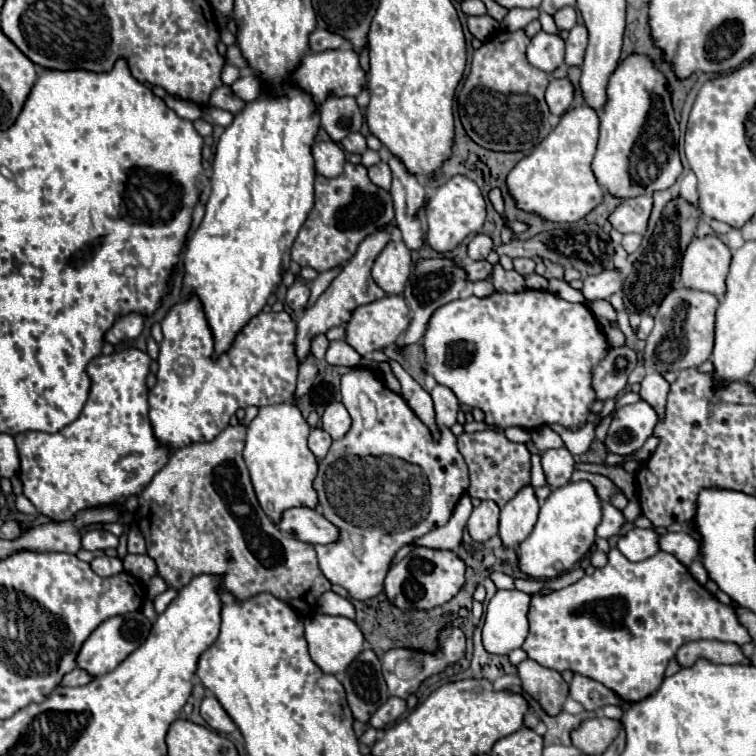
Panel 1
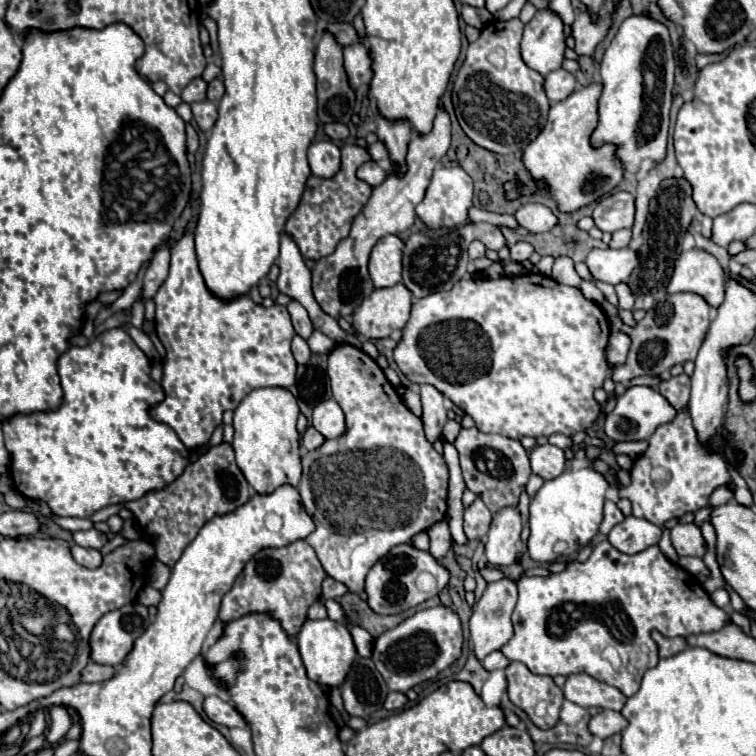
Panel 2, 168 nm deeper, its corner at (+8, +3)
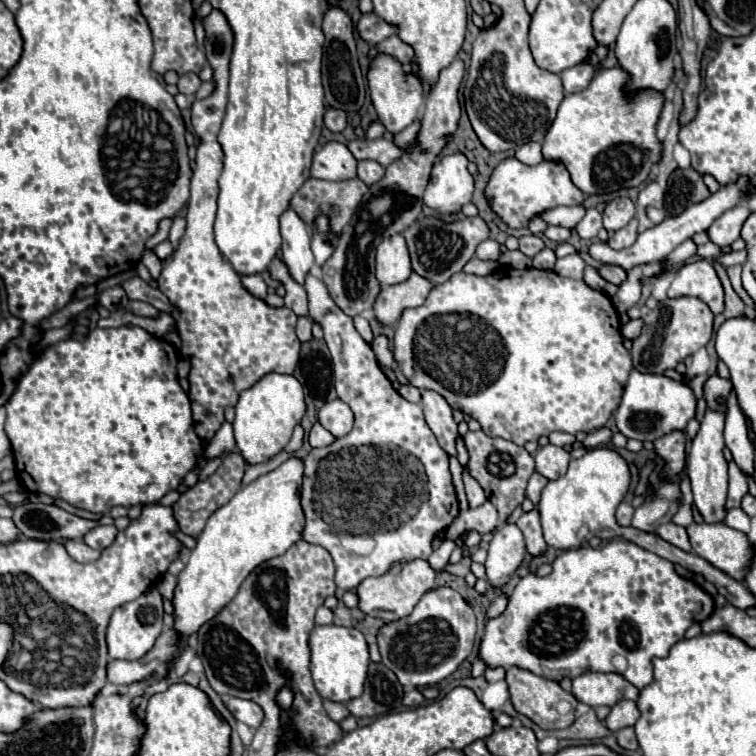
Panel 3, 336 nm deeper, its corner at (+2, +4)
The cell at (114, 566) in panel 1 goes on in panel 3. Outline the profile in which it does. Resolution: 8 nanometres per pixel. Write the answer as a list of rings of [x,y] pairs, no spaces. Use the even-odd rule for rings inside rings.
[[[66,541],[66,551],[78,563],[94,563],[100,557],[100,551],[98,549],[90,549],[84,541]]]

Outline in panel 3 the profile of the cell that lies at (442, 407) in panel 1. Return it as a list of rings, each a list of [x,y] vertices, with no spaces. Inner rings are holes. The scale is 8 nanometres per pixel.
[[[422,391],[422,407],[424,407],[426,423],[436,435],[440,447],[448,455],[456,455],[454,439],[458,435],[458,429],[456,429],[456,421],[452,419],[452,407],[448,405],[448,401],[436,391]]]

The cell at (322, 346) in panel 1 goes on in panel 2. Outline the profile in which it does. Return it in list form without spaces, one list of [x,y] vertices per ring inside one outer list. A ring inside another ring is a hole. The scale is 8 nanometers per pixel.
[[[290,300],[286,308],[288,308],[288,312],[290,312],[290,318],[292,318],[292,324],[294,324],[296,334],[302,336],[302,338],[308,338],[314,328],[312,328],[312,322],[310,322],[310,318],[308,318],[306,308],[304,308],[300,302],[296,302],[296,300]]]

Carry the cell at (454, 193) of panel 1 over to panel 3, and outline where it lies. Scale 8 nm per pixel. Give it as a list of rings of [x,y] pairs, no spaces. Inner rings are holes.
[[[460,153],[446,155],[434,163],[430,183],[424,193],[424,205],[444,213],[458,213],[472,201],[474,177],[468,173],[468,159]]]

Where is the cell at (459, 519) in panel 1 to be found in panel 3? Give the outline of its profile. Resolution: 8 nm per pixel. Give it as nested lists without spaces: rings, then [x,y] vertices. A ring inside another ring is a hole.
[[[450,539],[443,540],[442,545],[436,551],[432,551],[432,555],[428,557],[428,563],[432,565],[432,569],[442,571],[448,565],[448,559],[450,559],[452,551],[454,551],[454,541]]]

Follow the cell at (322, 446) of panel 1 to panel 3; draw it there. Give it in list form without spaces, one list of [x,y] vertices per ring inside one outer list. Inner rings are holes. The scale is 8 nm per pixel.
[[[314,423],[312,431],[310,431],[310,435],[308,435],[308,441],[310,441],[312,447],[326,447],[326,445],[330,445],[334,439],[336,439],[336,437],[334,437],[330,431],[326,431],[320,423]]]

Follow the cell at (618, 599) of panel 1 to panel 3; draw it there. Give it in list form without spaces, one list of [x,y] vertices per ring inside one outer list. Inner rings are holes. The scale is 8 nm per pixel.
[[[608,541],[604,547],[578,547],[558,555],[552,563],[552,573],[540,577],[524,575],[510,593],[510,605],[498,619],[486,623],[480,657],[488,667],[520,667],[544,679],[560,681],[564,675],[576,677],[584,671],[614,673],[612,655],[620,653],[628,659],[624,679],[636,689],[644,689],[654,681],[652,659],[666,657],[668,649],[678,643],[692,623],[702,623],[714,611],[712,597],[694,581],[680,577],[674,565],[656,553],[650,553],[630,541]]]

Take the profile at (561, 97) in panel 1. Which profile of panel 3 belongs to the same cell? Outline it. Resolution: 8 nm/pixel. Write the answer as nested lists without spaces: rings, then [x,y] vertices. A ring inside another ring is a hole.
[[[580,63],[576,67],[570,67],[570,69],[564,69],[560,73],[560,79],[562,79],[562,87],[564,87],[564,93],[570,95],[570,93],[578,93],[582,89],[586,89],[586,85],[592,81],[594,77],[594,67],[588,65],[588,63]]]

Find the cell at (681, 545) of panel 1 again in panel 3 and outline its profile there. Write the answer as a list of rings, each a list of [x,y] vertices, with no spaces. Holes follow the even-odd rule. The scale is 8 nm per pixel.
[[[692,523],[686,527],[690,545],[696,555],[742,581],[746,565],[750,565],[750,541],[744,533],[730,529],[724,523]]]

